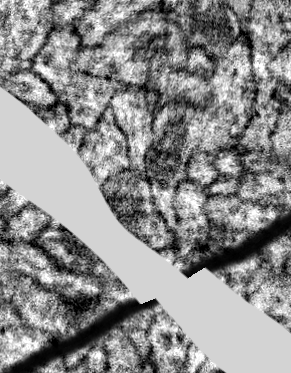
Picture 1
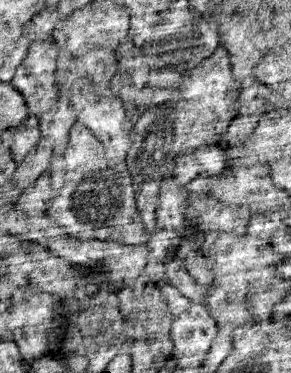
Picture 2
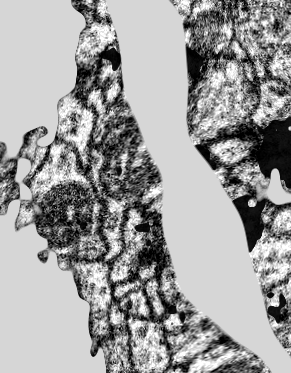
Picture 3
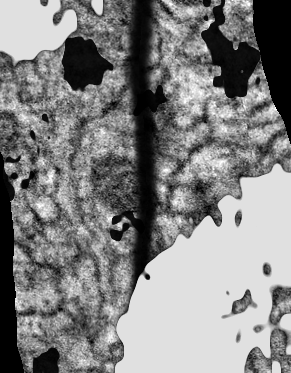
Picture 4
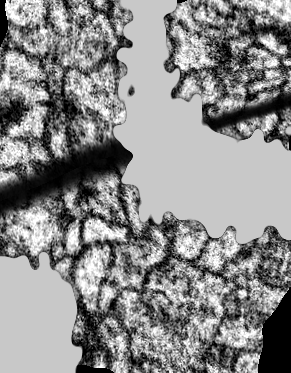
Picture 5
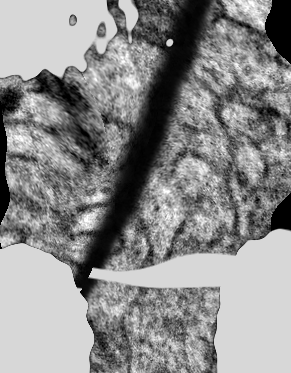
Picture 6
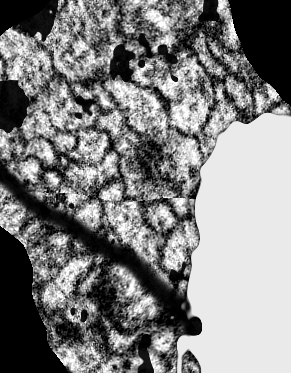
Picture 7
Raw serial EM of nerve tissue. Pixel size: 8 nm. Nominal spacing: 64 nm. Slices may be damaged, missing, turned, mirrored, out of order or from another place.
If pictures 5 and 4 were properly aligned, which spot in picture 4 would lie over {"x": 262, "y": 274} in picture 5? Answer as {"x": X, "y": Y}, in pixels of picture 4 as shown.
{"x": 11, "y": 117}

